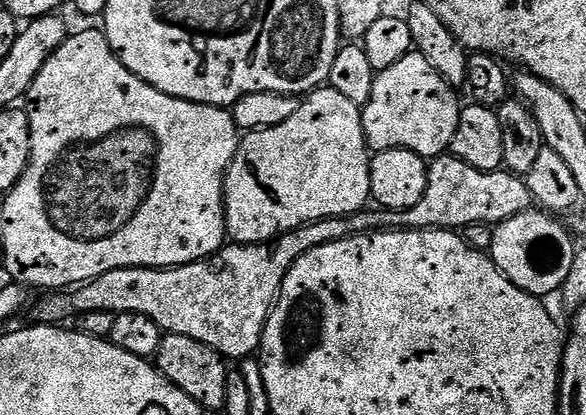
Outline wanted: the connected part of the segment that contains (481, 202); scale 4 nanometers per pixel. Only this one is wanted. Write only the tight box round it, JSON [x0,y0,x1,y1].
[31,153,534,361]

